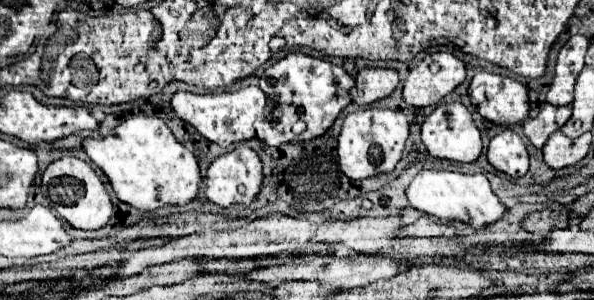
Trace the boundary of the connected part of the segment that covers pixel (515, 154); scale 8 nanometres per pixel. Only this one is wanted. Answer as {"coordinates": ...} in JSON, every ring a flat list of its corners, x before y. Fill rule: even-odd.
{"coordinates":[[504,129,490,141,488,163,506,175,522,177,528,171,526,145,512,129]]}

